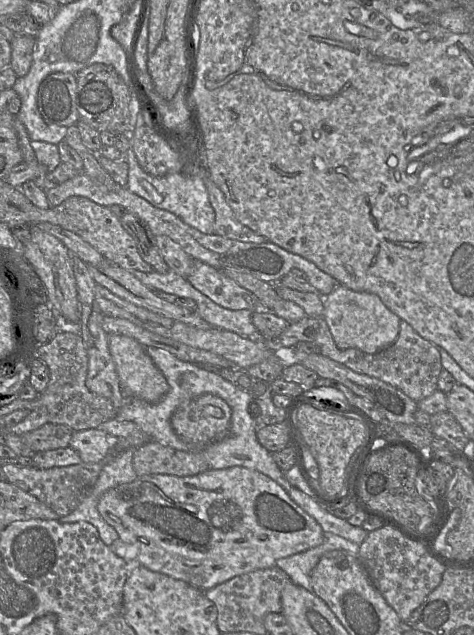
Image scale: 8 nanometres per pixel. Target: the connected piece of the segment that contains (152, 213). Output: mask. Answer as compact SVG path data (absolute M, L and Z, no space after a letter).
M79 172L74 177L46 191L46 197L51 207L58 206L71 196L86 197L106 207L111 205L123 206L128 212L136 214L146 222L155 236L168 236L178 243L192 259L202 261L218 270L232 269L240 273L253 275L262 281L277 284L291 269L298 268L305 272L308 277L308 283L323 297L330 294L338 285L331 275L319 269L313 262L300 255L291 253L271 241L263 243L241 242L221 235L204 234L186 224L172 212L156 208L147 200L130 192L127 188L110 191L105 186L97 184L83 172Z

